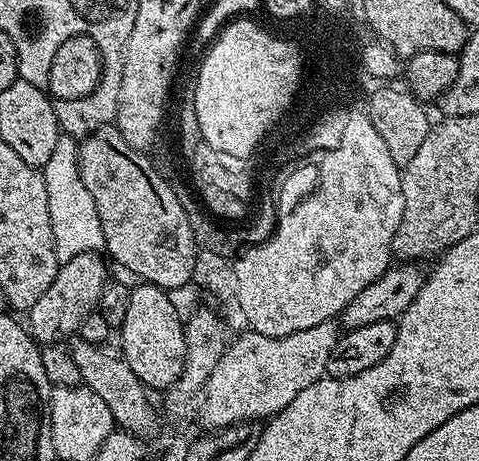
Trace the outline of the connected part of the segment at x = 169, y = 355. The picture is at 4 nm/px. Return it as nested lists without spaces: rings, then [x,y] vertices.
[[[143,282],[130,290],[127,301],[127,317],[119,328],[121,351],[125,364],[139,377],[146,388],[170,387],[179,381],[187,361],[187,341],[185,325],[179,313],[171,305],[167,291],[150,283]]]

